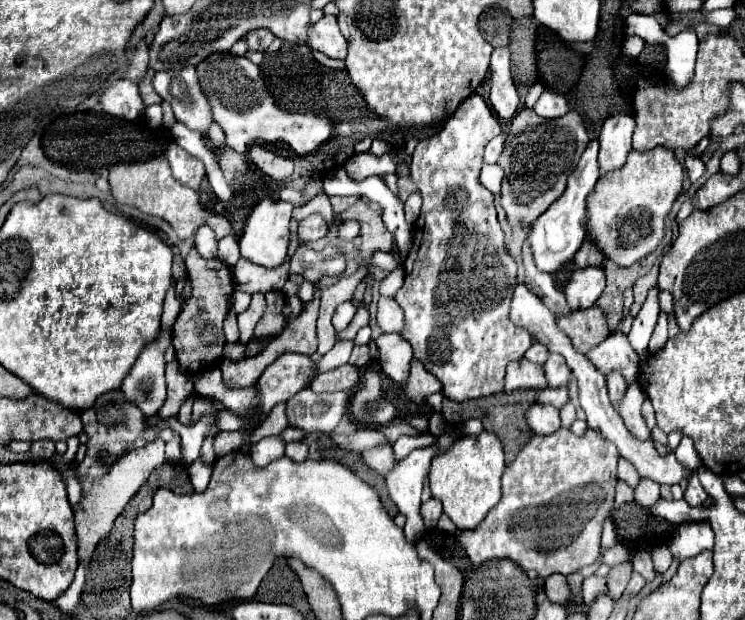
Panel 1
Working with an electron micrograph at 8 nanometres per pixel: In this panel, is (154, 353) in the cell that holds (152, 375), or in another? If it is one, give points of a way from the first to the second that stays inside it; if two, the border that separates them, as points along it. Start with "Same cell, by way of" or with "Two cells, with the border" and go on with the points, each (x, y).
Same cell, by way of (153, 364)

